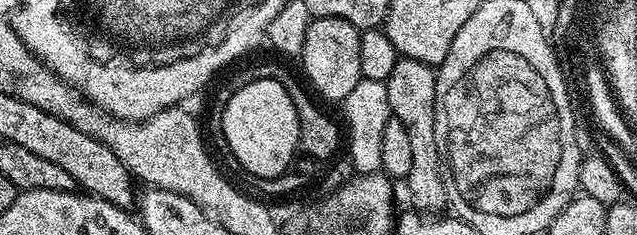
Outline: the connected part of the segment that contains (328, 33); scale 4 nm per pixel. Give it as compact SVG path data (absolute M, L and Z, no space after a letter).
M312 19L309 33L305 33L301 62L303 71L307 74L306 82L320 100L345 100L349 93L352 93L353 87L363 79L360 34L359 28L344 19Z

